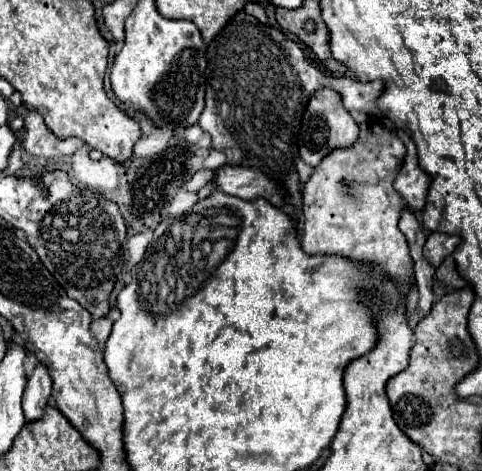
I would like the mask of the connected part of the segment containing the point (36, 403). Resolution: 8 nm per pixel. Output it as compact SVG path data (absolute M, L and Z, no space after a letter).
M38 364L28 378L24 398L22 398L22 408L26 414L26 422L36 422L44 416L44 408L50 402L50 392L52 392L52 378L46 370L46 366Z

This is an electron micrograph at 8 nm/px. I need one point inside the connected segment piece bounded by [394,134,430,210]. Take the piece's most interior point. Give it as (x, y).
(412, 182)

